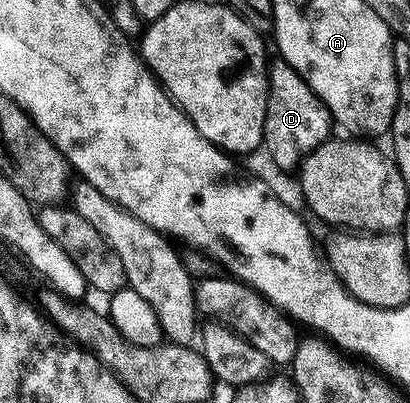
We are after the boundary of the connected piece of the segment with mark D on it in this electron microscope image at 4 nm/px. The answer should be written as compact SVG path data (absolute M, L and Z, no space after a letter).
M277 58L269 65L269 97L267 98L267 114L265 115L264 151L269 151L269 156L281 168L296 169L304 161L306 156L326 140L330 139L329 124L331 117L325 109L325 103L307 86L307 82L286 60Z

